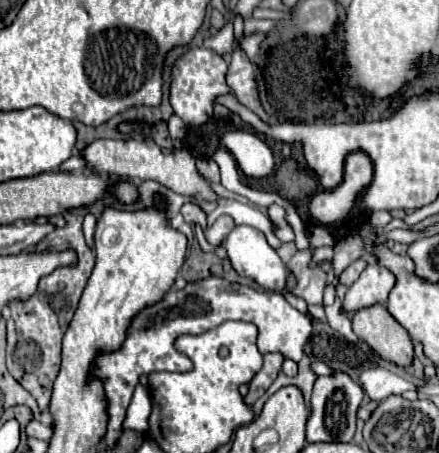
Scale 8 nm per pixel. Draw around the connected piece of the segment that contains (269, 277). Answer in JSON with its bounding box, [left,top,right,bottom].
[225,225,285,291]

